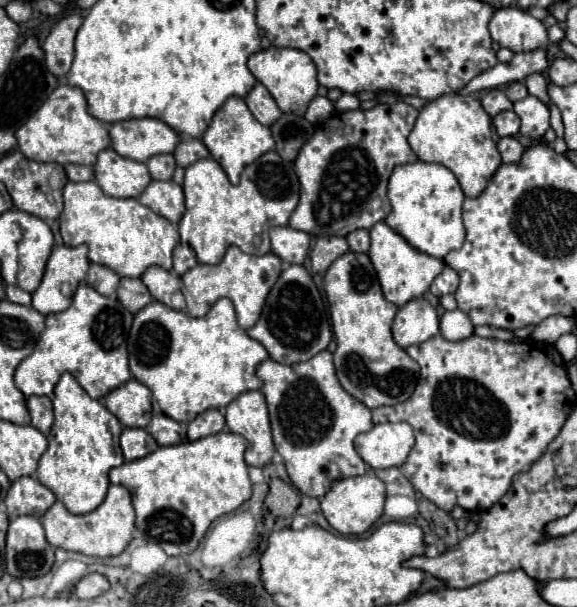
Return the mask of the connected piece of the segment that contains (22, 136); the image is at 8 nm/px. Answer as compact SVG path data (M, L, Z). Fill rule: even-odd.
M59 83L53 93L47 97L47 101L17 129L17 141L19 151L33 159L33 161L53 161L53 163L77 163L77 165L95 165L97 155L111 147L109 127L89 115L85 95L79 87L71 87L65 83Z

